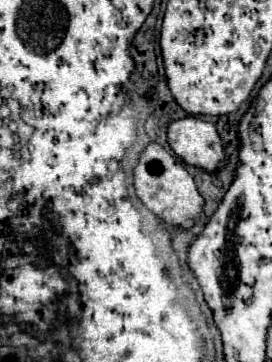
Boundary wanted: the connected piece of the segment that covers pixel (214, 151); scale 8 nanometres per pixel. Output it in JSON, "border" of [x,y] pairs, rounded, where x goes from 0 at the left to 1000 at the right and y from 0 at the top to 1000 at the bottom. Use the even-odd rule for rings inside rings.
{"border":[[[735,323],[632,334],[618,351],[618,401],[676,450],[757,478],[801,472],[838,439],[794,351]]]}

